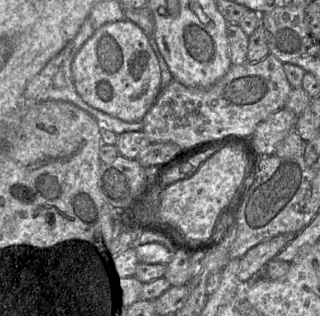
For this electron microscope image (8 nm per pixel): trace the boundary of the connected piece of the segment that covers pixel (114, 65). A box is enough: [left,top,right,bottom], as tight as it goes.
[71,19,161,122]

